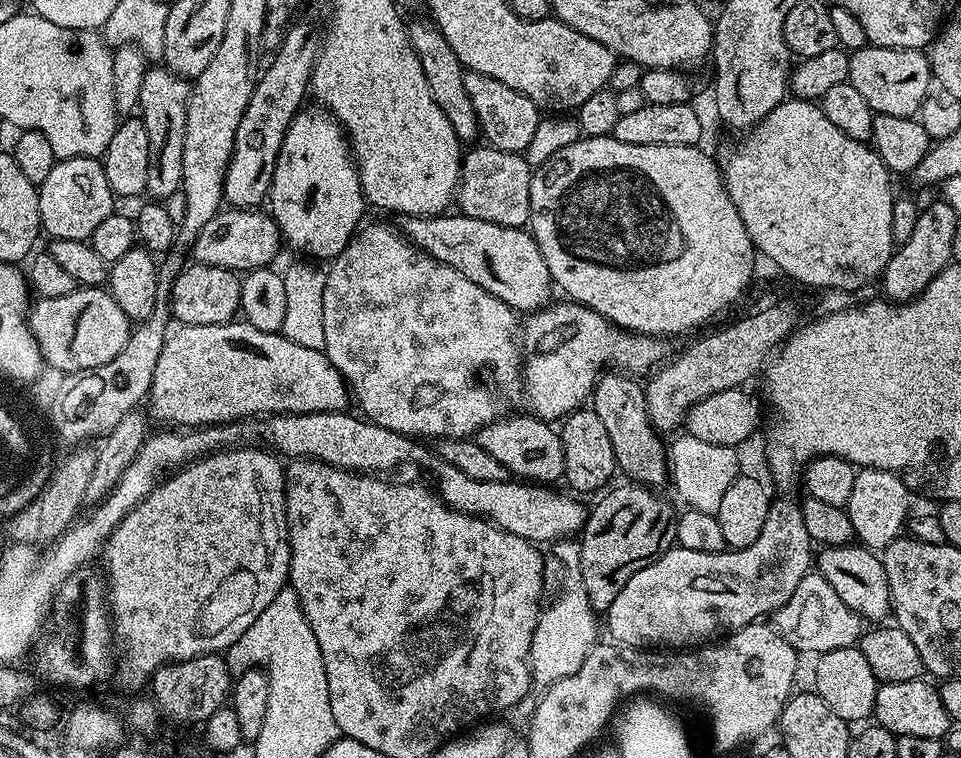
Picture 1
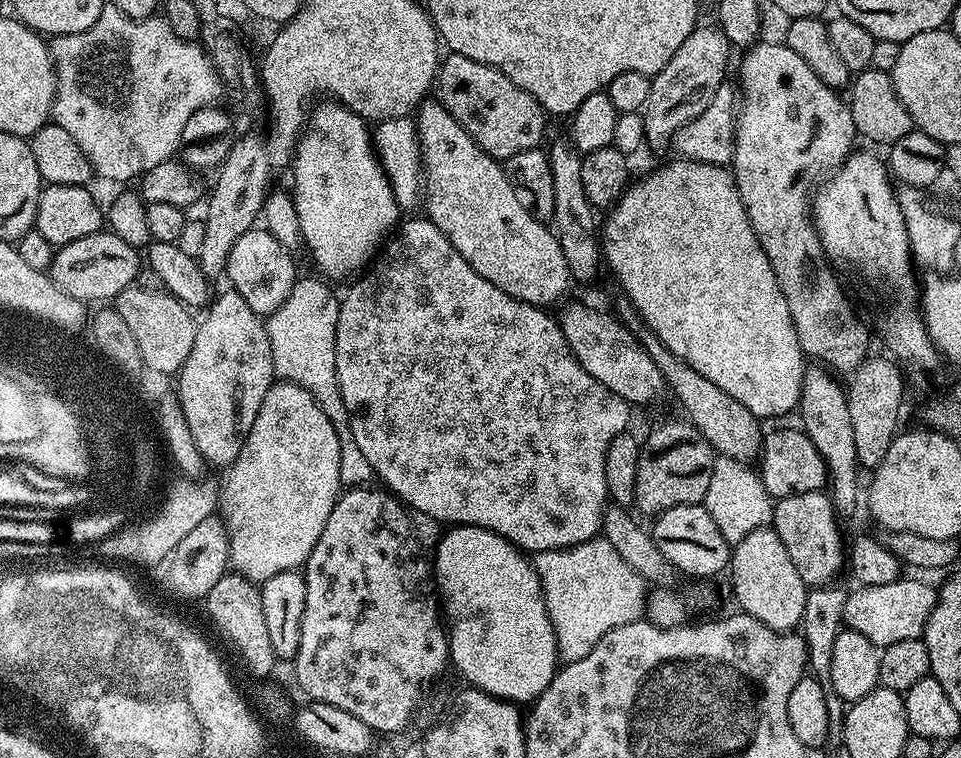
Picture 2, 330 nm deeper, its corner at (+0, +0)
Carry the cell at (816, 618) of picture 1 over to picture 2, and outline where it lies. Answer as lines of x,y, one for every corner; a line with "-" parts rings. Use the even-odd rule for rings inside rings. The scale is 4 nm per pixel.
907,578
890,582
890,586
860,586
855,590
857,592
848,592
848,601
844,607
844,624
858,634
870,638
870,642
878,646
921,639
938,595
935,587
931,588
920,580

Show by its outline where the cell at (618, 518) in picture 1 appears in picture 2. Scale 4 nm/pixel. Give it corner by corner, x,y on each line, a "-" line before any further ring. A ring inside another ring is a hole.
689,419
668,420
658,425
642,440
635,507
641,508
649,518
655,518
674,506
703,504
706,490
710,490
710,474
714,474
717,455

